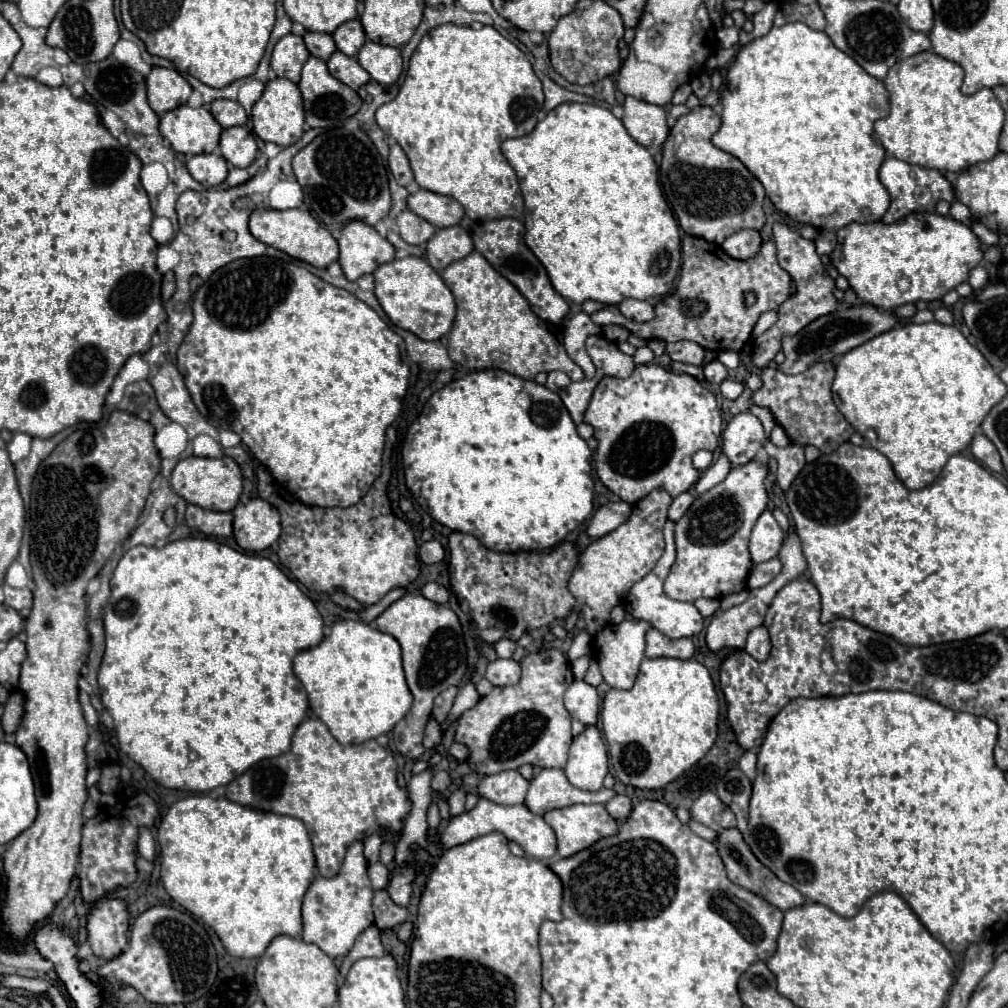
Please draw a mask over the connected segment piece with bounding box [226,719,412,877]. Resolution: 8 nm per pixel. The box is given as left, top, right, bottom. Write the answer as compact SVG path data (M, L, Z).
M306 719L298 725L292 737L290 751L272 759L264 759L250 767L246 773L238 775L232 783L226 785L226 799L258 811L270 811L276 815L290 815L300 819L310 833L320 875L334 877L340 871L346 849L354 841L366 841L372 833L380 831L402 833L404 821L412 809L412 801L408 797L408 791L398 787L396 769L398 767L392 753L380 747L376 741L366 741L360 745L340 745L320 719Z

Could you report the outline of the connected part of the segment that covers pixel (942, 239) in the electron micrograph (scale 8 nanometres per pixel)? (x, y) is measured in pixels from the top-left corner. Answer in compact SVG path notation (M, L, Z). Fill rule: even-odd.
M910 213L892 225L874 221L842 227L832 253L832 265L848 279L850 287L864 303L890 311L906 303L942 299L948 291L968 281L970 271L982 257L980 239L968 225L938 213ZM902 277L910 279L906 291L898 287Z

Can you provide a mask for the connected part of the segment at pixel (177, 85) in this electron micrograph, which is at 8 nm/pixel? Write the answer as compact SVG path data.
M154 67L146 77L146 87L148 103L158 115L164 115L166 111L172 111L180 105L186 105L188 97L192 95L190 83L176 69Z

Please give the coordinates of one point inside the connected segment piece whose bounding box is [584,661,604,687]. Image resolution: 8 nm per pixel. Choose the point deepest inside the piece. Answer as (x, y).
(593, 677)

